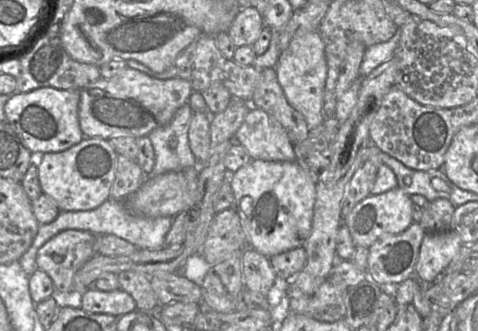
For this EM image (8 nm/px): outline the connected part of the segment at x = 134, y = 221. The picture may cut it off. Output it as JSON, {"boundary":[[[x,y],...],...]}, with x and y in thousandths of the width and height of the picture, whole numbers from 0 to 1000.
{"boundary":[[[226,601],[215,616],[205,622],[199,631],[174,634],[174,637],[126,637],[119,659],[100,677],[84,677],[79,689],[77,710],[69,725],[61,752],[50,764],[50,770],[38,785],[40,801],[46,807],[50,822],[63,834],[73,819],[79,816],[75,798],[75,767],[82,749],[92,740],[103,722],[111,713],[130,701],[134,695],[167,695],[167,698],[188,698],[199,707],[220,707],[220,710],[238,710],[253,722],[259,722],[276,737],[280,737],[291,755],[303,752],[333,752],[345,740],[345,713],[358,689],[360,656],[341,653],[341,656],[301,656],[282,647],[274,631],[259,613],[262,604],[234,604]]]}

